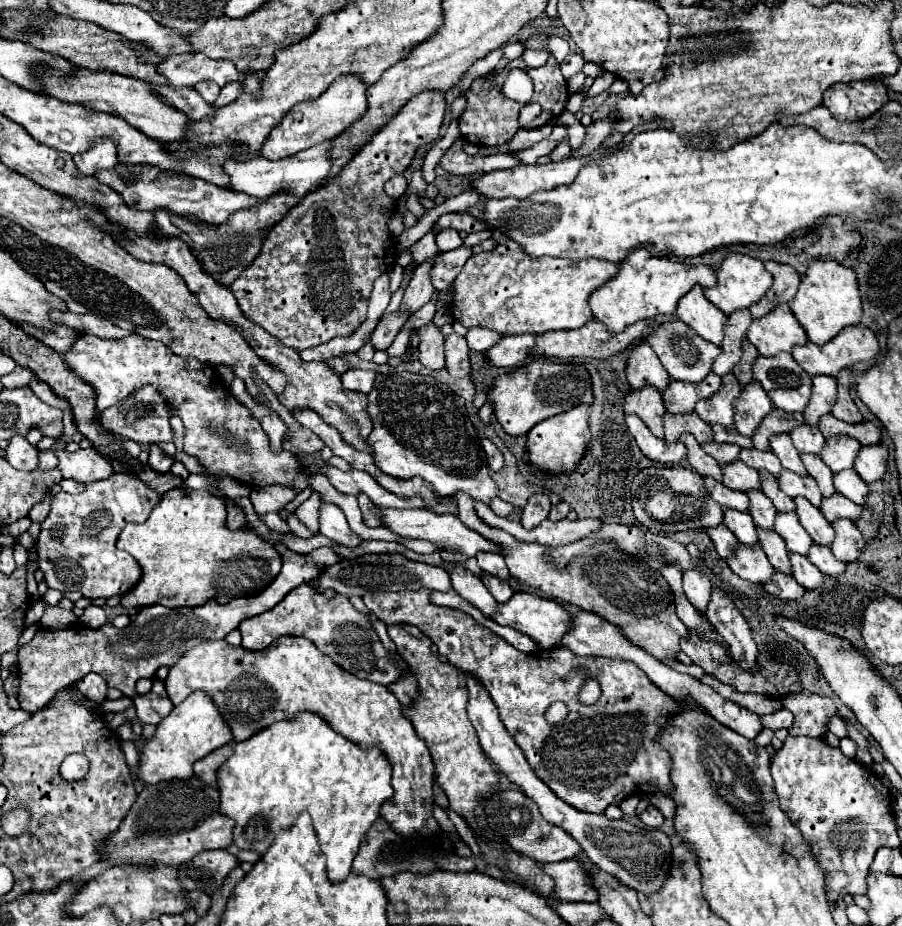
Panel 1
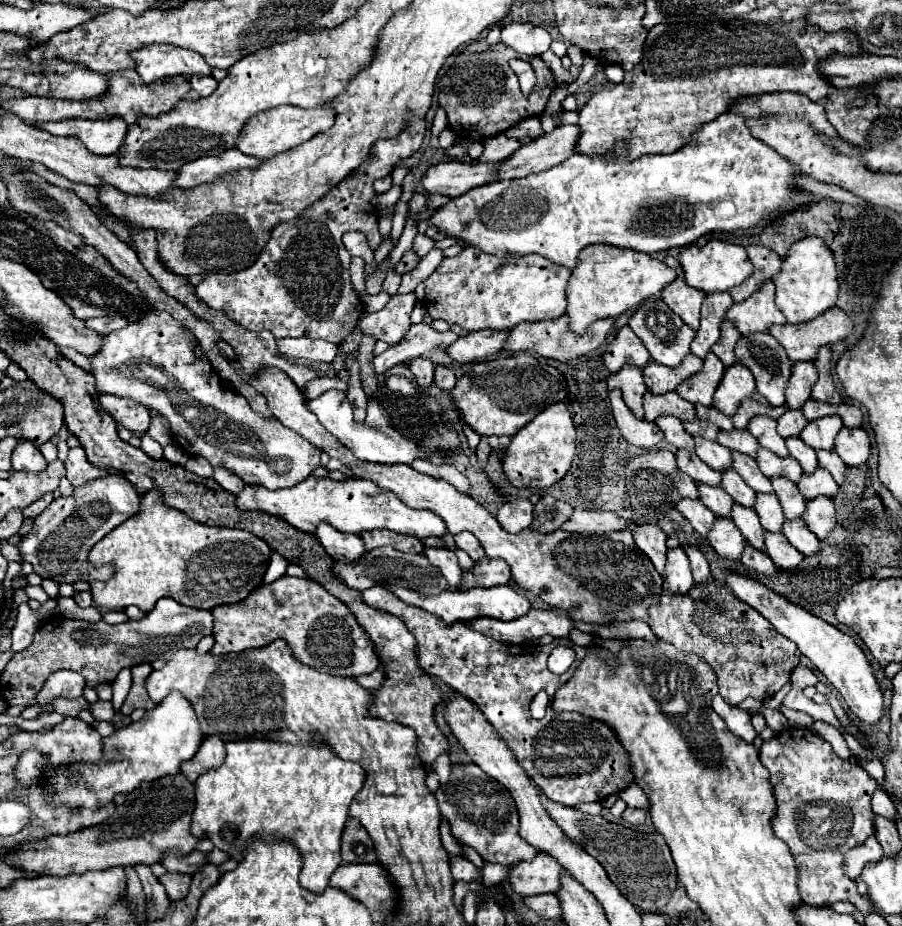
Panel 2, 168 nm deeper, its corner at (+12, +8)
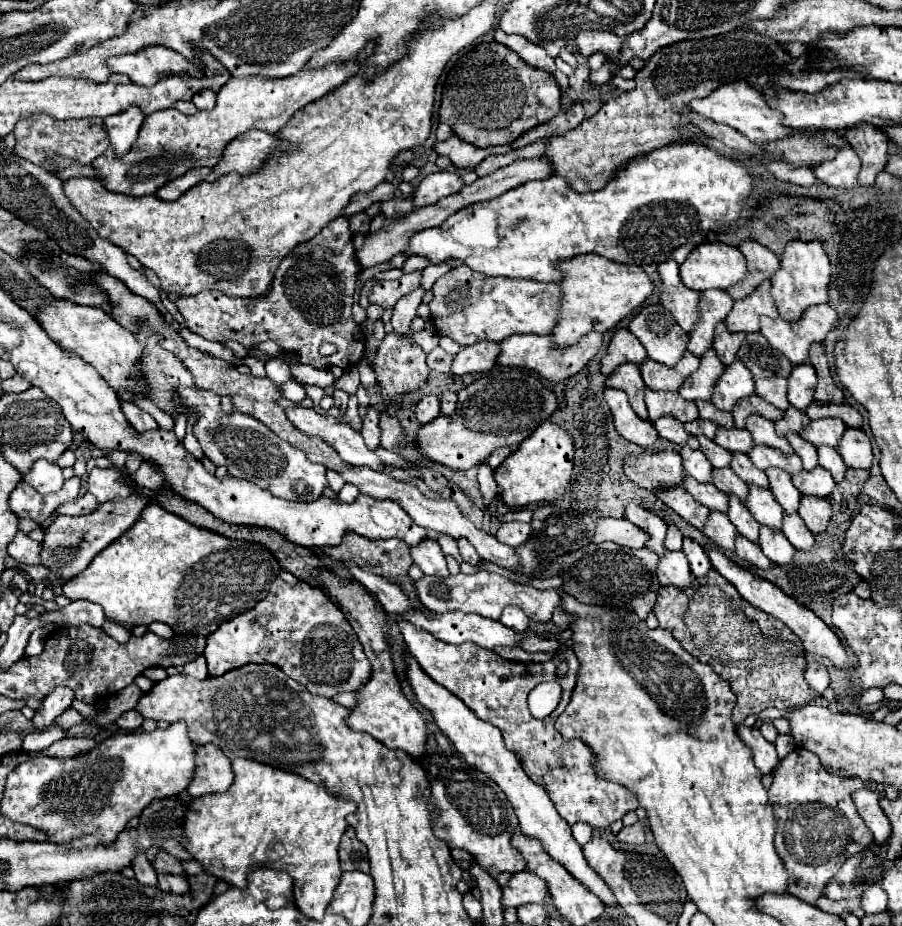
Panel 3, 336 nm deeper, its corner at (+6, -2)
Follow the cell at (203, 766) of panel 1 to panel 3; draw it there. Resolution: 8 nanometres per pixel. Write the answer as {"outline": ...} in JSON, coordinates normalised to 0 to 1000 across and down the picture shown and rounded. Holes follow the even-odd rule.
{"outline":[[[226,803],[217,808],[217,838],[208,849],[213,862],[235,855],[251,855],[259,842],[259,834],[251,814],[237,806]]]}

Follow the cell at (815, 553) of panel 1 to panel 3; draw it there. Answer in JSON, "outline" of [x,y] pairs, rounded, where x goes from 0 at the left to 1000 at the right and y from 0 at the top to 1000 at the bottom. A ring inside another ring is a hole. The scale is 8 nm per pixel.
{"outline":[[[878,555],[878,557],[869,557],[869,570],[867,570],[869,579],[876,583],[876,587],[882,592],[882,594],[900,594],[902,587],[905,587],[905,581],[902,577],[894,570],[891,562],[887,562],[885,555]]]}

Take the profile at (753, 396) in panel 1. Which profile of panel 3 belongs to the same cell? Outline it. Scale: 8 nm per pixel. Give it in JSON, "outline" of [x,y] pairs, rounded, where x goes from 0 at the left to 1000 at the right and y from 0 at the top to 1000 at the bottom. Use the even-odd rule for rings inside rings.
{"outline":[[[816,389],[814,393],[805,395],[803,404],[798,406],[798,410],[792,417],[792,425],[789,425],[789,436],[796,443],[805,443],[812,445],[814,436],[827,428],[836,425],[836,410],[831,400]]]}

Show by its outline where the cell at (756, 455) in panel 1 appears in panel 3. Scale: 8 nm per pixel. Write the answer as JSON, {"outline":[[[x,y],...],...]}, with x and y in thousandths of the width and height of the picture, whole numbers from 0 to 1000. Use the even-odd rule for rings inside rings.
{"outline":[[[798,462],[794,467],[792,477],[800,484],[805,484],[807,488],[823,488],[823,490],[831,490],[831,486],[836,484],[836,475],[831,471],[831,467],[827,464],[818,464],[818,462]]]}

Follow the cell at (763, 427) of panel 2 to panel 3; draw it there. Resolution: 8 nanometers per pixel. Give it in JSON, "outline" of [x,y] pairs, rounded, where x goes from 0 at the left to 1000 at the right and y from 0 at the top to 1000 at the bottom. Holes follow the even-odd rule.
{"outline":[[[834,447],[829,454],[827,454],[827,464],[834,469],[836,477],[838,479],[847,479],[847,482],[854,482],[854,484],[860,484],[869,490],[880,490],[878,482],[874,479],[871,473],[865,473],[860,467],[858,467],[858,456],[840,449],[840,447]]]}

